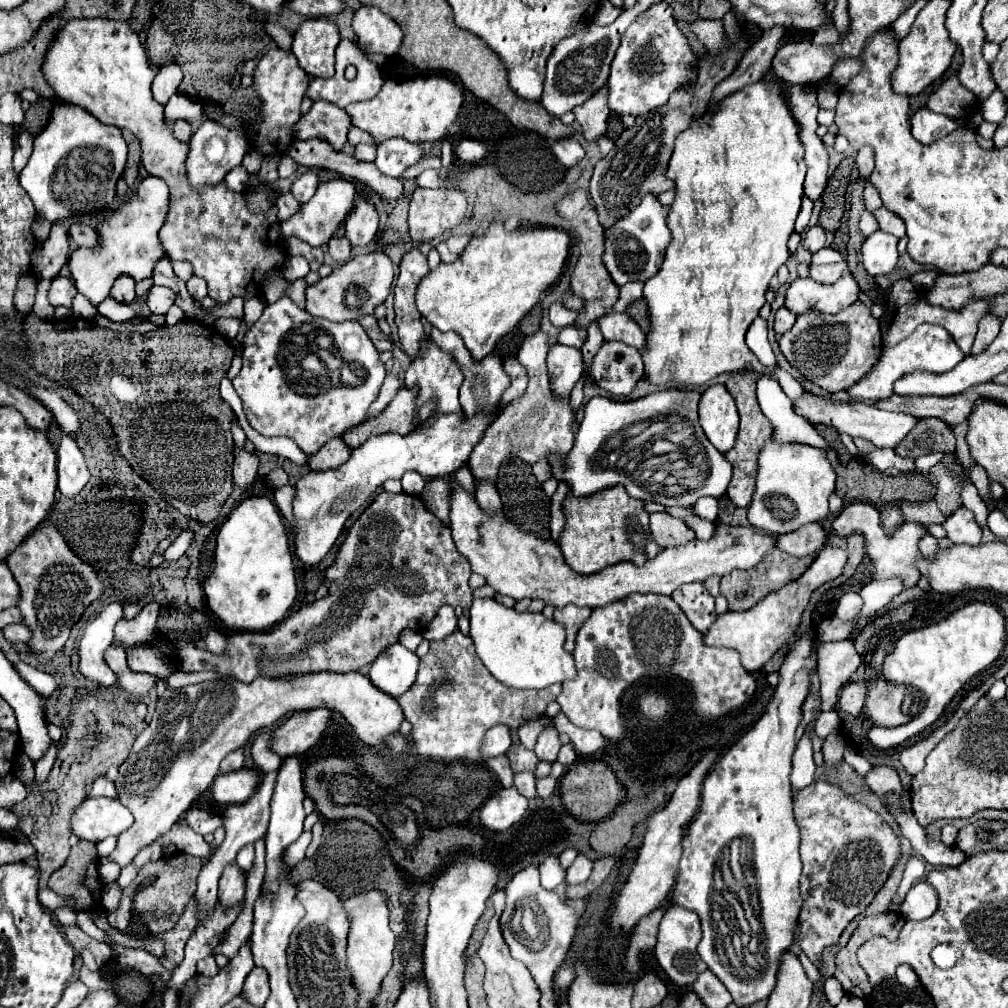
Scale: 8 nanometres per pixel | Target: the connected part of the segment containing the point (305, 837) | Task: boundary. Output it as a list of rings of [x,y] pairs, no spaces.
[[[304,832],[304,834],[300,834],[300,838],[296,840],[296,842],[292,842],[286,850],[284,850],[284,868],[288,868],[288,870],[292,870],[302,858],[304,858],[304,852],[306,852],[306,848],[308,848],[308,844],[310,844],[310,838],[312,838],[312,834],[310,832]]]

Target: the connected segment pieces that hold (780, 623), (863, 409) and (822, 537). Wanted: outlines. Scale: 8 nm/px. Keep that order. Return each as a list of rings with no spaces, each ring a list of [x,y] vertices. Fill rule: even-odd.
[[[826,544],[816,560],[810,564],[810,568],[792,584],[786,584],[780,590],[770,592],[768,596],[764,596],[754,608],[746,610],[746,612],[726,612],[724,616],[718,616],[716,624],[710,628],[710,632],[704,634],[704,642],[708,646],[724,646],[724,648],[734,648],[740,652],[742,656],[742,664],[748,672],[758,672],[762,670],[772,656],[790,640],[796,636],[796,630],[800,628],[800,618],[802,612],[810,600],[810,594],[826,584],[828,580],[834,580],[836,576],[842,574],[842,566],[846,564],[848,554],[842,548],[832,548],[830,544]]]
[[[816,394],[804,396],[802,400],[794,402],[796,412],[800,412],[800,416],[808,418],[812,424],[826,424],[826,426],[834,426],[838,432],[844,432],[852,438],[862,436],[866,440],[870,440],[872,444],[876,444],[878,448],[892,448],[896,446],[900,440],[904,440],[904,436],[920,422],[920,418],[912,416],[912,414],[904,414],[904,412],[886,412],[886,410],[878,410],[876,406],[868,406],[864,402],[850,402],[850,404],[834,404],[828,400],[822,400]]]
[[[808,524],[796,532],[778,536],[778,548],[790,556],[810,556],[816,554],[826,542],[826,532],[820,524]]]

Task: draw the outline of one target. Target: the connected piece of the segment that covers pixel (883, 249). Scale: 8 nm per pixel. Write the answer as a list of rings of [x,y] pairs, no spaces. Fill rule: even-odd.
[[[876,230],[864,240],[862,260],[864,260],[864,270],[868,272],[868,276],[872,278],[886,276],[894,270],[898,262],[896,244],[898,244],[898,238],[882,230]]]

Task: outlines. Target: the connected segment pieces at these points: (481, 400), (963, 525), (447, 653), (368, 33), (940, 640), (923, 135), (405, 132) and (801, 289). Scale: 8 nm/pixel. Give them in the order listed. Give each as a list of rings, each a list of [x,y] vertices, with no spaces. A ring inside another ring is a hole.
[[[432,330],[430,332],[430,338],[436,340],[438,348],[452,354],[454,360],[460,364],[462,368],[462,374],[464,374],[464,384],[460,388],[460,406],[462,406],[462,412],[466,418],[474,418],[478,412],[482,414],[492,414],[494,408],[498,406],[504,390],[508,388],[508,376],[504,376],[504,370],[502,370],[502,360],[500,356],[496,354],[488,354],[488,358],[480,360],[480,362],[474,362],[472,356],[468,356],[468,350],[464,348],[464,342],[460,340],[460,336],[456,334],[444,334],[440,330]]]
[[[960,506],[950,518],[946,518],[942,526],[954,544],[972,544],[972,546],[980,544],[982,528],[978,526],[974,514],[964,506]]]
[[[460,630],[450,634],[444,640],[430,642],[428,654],[420,660],[418,680],[412,684],[408,692],[398,698],[400,708],[404,710],[406,720],[412,724],[410,738],[413,749],[405,751],[407,740],[400,732],[388,738],[392,758],[404,754],[426,756],[435,760],[468,760],[468,762],[485,762],[498,776],[505,788],[513,786],[513,771],[506,755],[496,758],[480,758],[480,744],[484,734],[498,724],[510,728],[512,746],[520,744],[518,728],[524,726],[532,718],[540,718],[546,714],[550,702],[558,698],[562,692],[560,684],[552,684],[546,690],[516,690],[498,682],[482,664],[476,654],[474,642],[470,636],[464,636]],[[432,708],[440,708],[440,712],[432,712]]]
[[[360,6],[354,12],[352,28],[360,48],[364,48],[366,54],[376,52],[384,56],[396,56],[402,46],[404,36],[400,26],[376,6]]]
[[[982,602],[968,604],[938,624],[904,634],[882,664],[882,678],[896,686],[904,684],[904,686],[918,688],[926,704],[912,722],[900,726],[900,732],[890,732],[890,728],[876,728],[876,726],[870,728],[868,732],[870,742],[876,748],[884,748],[884,750],[894,748],[904,740],[920,734],[932,722],[936,722],[942,710],[946,708],[946,704],[952,700],[952,696],[972,676],[982,672],[1000,656],[1004,648],[1004,638],[1006,638],[1004,616],[992,604],[982,604]]]
[[[918,108],[910,118],[911,132],[922,144],[932,144],[960,126],[958,120],[948,116],[938,116],[928,108]]]
[[[416,76],[408,80],[388,78],[384,88],[366,102],[356,102],[346,108],[354,124],[384,142],[392,136],[404,136],[412,142],[436,142],[448,136],[448,128],[458,118],[462,106],[460,88],[444,76]]]
[[[850,272],[842,274],[834,284],[818,284],[808,278],[796,278],[786,290],[784,306],[794,316],[806,312],[838,314],[852,306],[860,294],[862,290]]]

